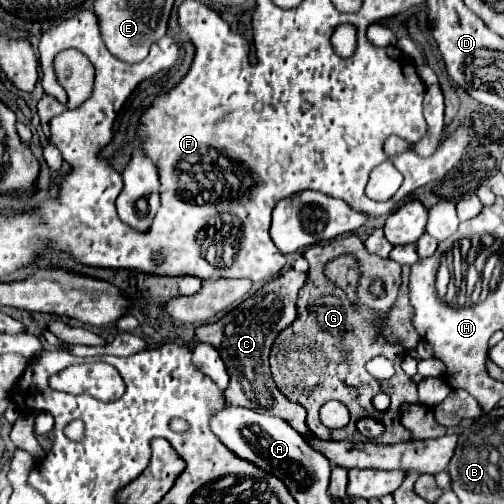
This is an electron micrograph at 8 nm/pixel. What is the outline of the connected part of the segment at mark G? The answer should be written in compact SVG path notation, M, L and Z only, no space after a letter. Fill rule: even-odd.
M341 236L335 240L329 240L327 246L325 244L317 244L317 246L309 246L303 252L303 258L309 262L309 274L307 274L307 282L299 292L299 300L297 300L297 320L287 326L281 334L279 334L279 348L275 348L277 352L289 354L285 364L287 372L275 372L277 374L277 388L293 402L301 404L307 410L307 426L309 430L319 438L319 440L365 440L365 436L361 432L357 432L355 422L359 418L375 418L377 422L381 422L385 426L383 436L377 438L379 444L397 444L397 442L405 442L409 440L409 432L401 426L401 406L403 404L419 404L419 396L417 396L417 382L413 382L403 370L401 370L401 362L405 356L405 348L401 344L389 342L387 338L383 338L379 332L379 320L375 316L383 316L391 310L391 306L395 304L397 298L397 290L401 286L401 266L389 258L381 258L381 256L373 256L365 250L363 242L355 236ZM325 248L327 254L325 256ZM341 254L351 254L355 256L355 260L359 262L359 270L361 270L361 278L359 278L359 290L363 290L363 286L369 288L369 280L373 278L381 278L385 282L387 288L387 296L385 298L373 298L369 294L369 302L361 300L357 304L351 304L347 294L337 288L329 278L323 276L323 268L329 260L341 256ZM379 336L379 338L375 338ZM339 352L349 352L351 354L351 364L355 366L363 366L363 368L351 368L351 374L343 380L337 378L337 370L335 366L339 364ZM373 356L389 356L395 360L397 372L391 380L377 380L373 378L367 370L365 364L373 358ZM383 390L395 390L393 402L389 412L377 412L371 404L371 398L377 392ZM327 400L341 400L349 412L351 412L351 420L347 426L331 430L327 426L321 424L319 420L319 408L327 402Z

